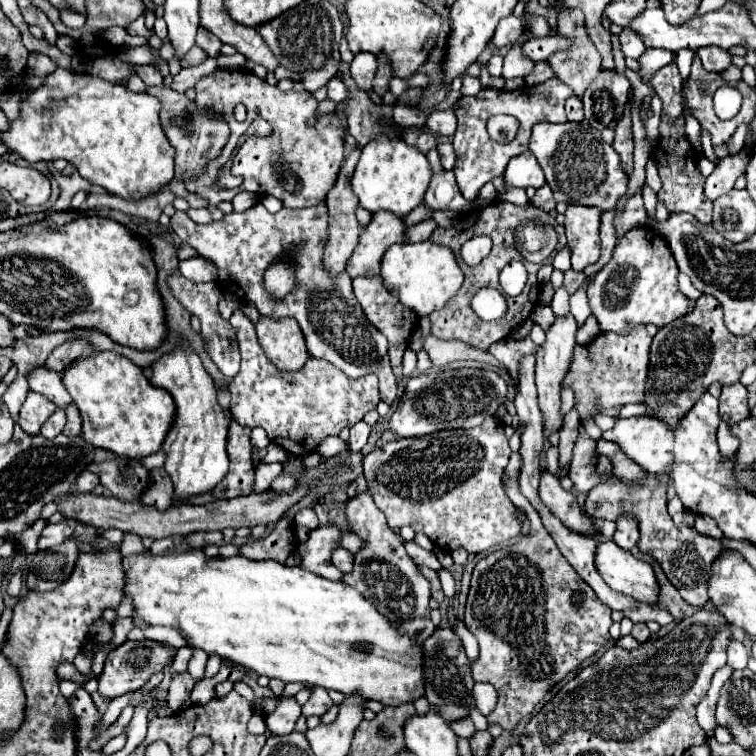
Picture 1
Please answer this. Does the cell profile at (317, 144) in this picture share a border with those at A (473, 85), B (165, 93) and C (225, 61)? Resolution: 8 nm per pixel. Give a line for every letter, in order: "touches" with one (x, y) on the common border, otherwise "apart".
A: apart
B: touches (223, 146)
C: touches (231, 68)

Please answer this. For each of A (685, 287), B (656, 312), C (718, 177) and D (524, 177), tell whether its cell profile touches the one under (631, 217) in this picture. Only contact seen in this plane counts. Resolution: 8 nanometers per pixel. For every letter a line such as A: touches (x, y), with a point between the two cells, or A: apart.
A: apart
B: touches (630, 229)
C: apart
D: apart

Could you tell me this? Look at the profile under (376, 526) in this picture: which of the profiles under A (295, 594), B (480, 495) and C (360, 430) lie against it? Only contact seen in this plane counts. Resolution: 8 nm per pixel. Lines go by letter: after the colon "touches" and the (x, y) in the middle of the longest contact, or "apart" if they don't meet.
A: touches (381, 614)
B: touches (382, 512)
C: apart

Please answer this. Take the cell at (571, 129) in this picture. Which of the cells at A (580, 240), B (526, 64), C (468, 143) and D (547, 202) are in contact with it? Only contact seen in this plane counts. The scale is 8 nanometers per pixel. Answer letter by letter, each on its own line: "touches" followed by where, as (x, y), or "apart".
A: touches (584, 205)
B: apart
C: touches (542, 122)
D: touches (551, 192)

